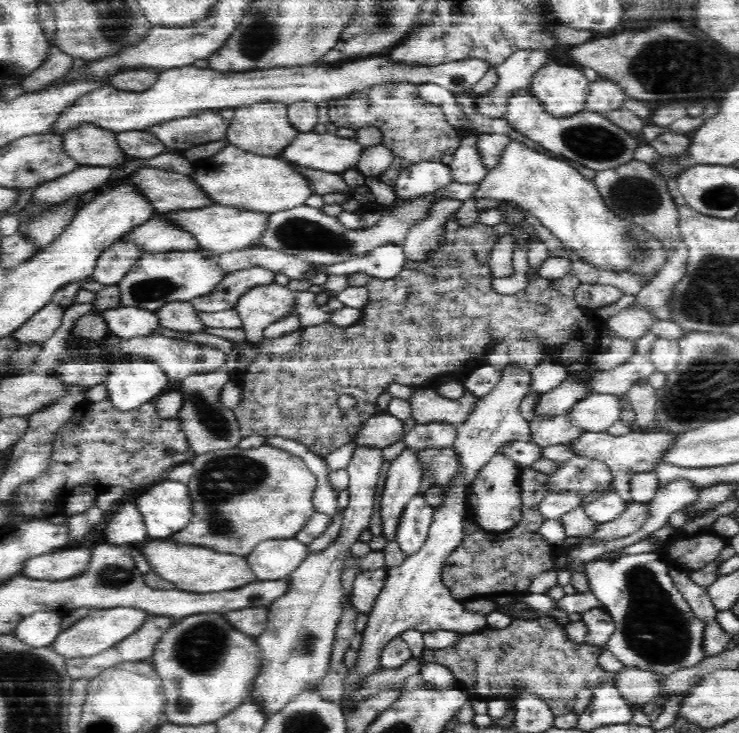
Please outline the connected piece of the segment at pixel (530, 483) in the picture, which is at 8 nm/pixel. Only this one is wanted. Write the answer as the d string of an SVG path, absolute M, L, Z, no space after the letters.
M529 466L520 471L521 498L523 501L522 520L514 529L499 533L485 531L467 517L464 518L464 542L448 554L441 567L442 582L460 602L476 592L505 590L507 593L528 592L532 580L542 572L556 570L552 556L557 547L539 536L540 525L545 518L539 511L539 504L552 492L547 487L547 473L532 470Z

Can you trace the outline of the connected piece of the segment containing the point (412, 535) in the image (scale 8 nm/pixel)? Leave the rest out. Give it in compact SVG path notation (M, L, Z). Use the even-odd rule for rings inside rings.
M422 492L408 500L400 516L395 538L405 556L412 556L422 548L434 514L435 508L426 502Z

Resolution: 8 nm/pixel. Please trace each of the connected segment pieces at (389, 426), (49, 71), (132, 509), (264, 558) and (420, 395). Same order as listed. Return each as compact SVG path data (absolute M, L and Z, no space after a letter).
M377 412L362 423L360 430L353 436L353 447L369 446L384 449L396 444L405 436L404 421L388 412Z
M50 47L48 58L20 81L25 93L33 93L50 86L69 72L74 58L62 52L58 47Z
M127 502L112 514L105 528L105 539L102 541L110 545L137 546L148 537L148 531L144 524L144 517L136 508L135 502Z
M295 538L287 539L270 539L259 542L252 549L250 554L247 554L247 565L251 567L252 572L260 581L287 579L292 570L296 570L304 558L308 555L309 548L304 543L297 541Z
M414 387L408 402L412 408L412 419L416 423L443 422L458 428L472 414L478 397L465 390L459 399L440 395L436 387Z

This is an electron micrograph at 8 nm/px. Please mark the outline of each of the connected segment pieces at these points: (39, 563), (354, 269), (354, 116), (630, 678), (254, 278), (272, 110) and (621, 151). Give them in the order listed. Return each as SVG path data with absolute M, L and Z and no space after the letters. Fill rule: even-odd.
M60 548L27 558L21 568L25 577L44 580L60 580L79 575L89 563L90 548Z
M380 246L373 248L364 255L354 255L351 257L350 260L338 264L314 264L308 270L308 274L300 280L311 280L318 274L348 276L360 272L386 280L396 278L404 270L408 260L401 246Z
M387 82L374 85L363 92L348 94L344 98L327 101L332 123L338 127L354 130L364 127L376 127L382 133L381 144L394 154L394 162L377 178L388 186L397 181L397 177L406 166L426 160L439 161L444 154L454 155L461 140L453 123L448 122L441 106L426 102L419 97L419 88L411 82Z
M624 667L617 674L614 686L632 711L650 700L656 702L662 690L662 675L636 667Z
M263 267L243 269L228 275L211 293L191 300L196 311L222 312L235 308L238 299L251 288L274 283L276 274Z
M259 102L250 106L235 107L235 113L227 131L230 145L245 152L275 157L295 141L299 131L288 120L287 105L279 102Z
M530 87L516 89L516 92L507 98L506 116L504 117L508 120L510 127L540 144L546 151L560 155L563 160L577 163L596 173L634 161L634 154L642 145L638 138L613 124L602 113L584 110L575 116L556 117L544 112L540 101L532 96Z

